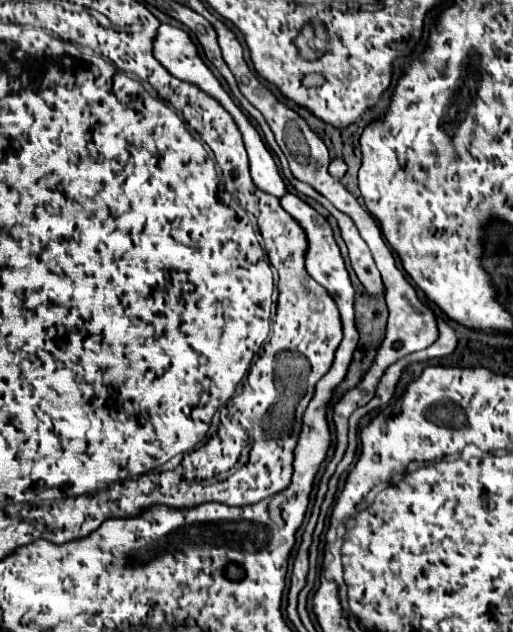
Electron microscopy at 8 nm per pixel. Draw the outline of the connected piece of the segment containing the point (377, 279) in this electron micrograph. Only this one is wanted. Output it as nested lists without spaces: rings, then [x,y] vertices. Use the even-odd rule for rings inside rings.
[[[295,183],[293,189],[317,203],[321,203],[339,223],[339,229],[341,229],[341,235],[343,235],[343,241],[349,249],[349,261],[351,261],[351,267],[355,271],[355,275],[359,277],[361,285],[365,287],[365,293],[371,297],[371,299],[377,299],[383,295],[383,283],[381,283],[381,275],[375,267],[375,261],[371,257],[371,251],[369,247],[365,245],[365,241],[361,239],[357,227],[353,221],[349,221],[349,217],[341,211],[337,211],[323,195],[319,195],[315,189],[311,189],[309,185],[303,185],[303,183]]]

